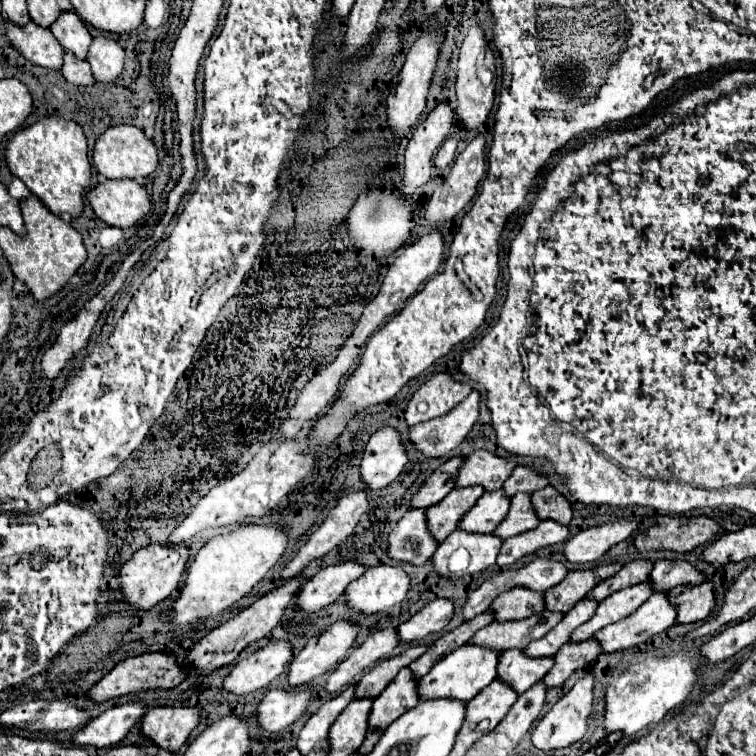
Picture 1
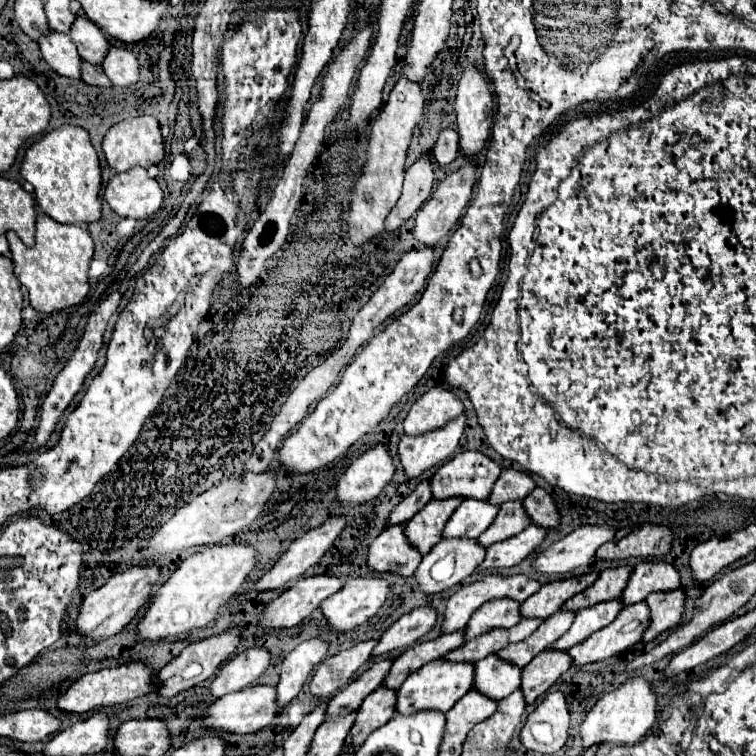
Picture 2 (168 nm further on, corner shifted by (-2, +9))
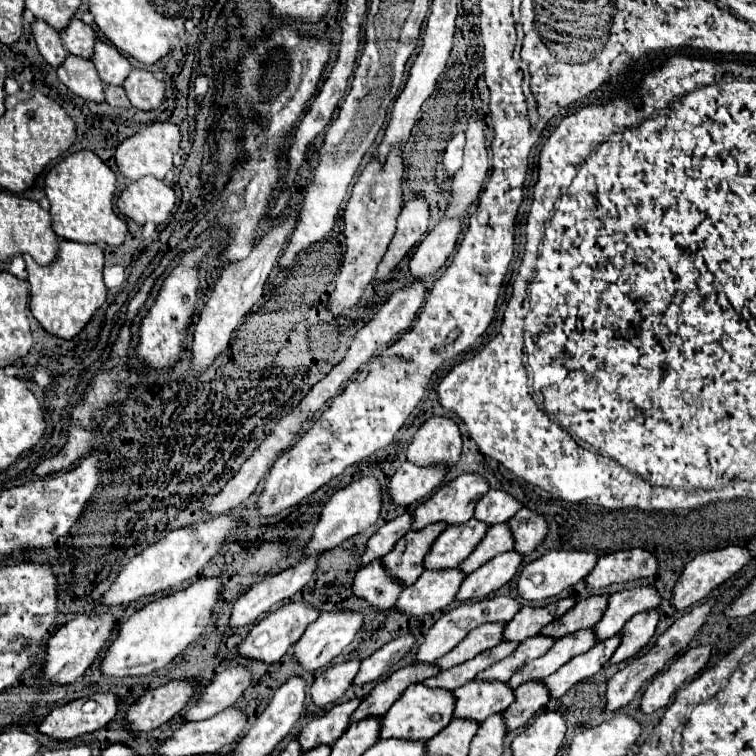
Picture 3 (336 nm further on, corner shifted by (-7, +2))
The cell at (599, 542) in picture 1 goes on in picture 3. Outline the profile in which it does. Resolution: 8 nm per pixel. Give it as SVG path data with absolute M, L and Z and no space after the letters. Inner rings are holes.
M551 550L545 556L525 564L525 568L521 570L517 588L519 594L525 600L543 600L543 598L553 598L557 596L561 590L581 582L587 578L587 574L595 568L599 556L591 550Z

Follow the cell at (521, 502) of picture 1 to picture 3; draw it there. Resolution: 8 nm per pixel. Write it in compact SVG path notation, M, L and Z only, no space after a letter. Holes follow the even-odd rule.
M503 522L499 526L489 526L487 536L469 554L469 558L463 560L463 564L459 568L465 574L471 574L473 570L477 570L479 566L483 566L485 562L489 562L497 554L507 552L507 550L513 550L513 546L515 546L515 540L513 540L513 532L511 532L511 528L509 528L507 522Z

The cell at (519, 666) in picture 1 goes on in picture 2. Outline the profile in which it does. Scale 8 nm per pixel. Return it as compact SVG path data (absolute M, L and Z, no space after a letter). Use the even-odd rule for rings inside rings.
M488 655L474 665L472 689L494 701L500 701L520 687L520 677L520 667L504 663L496 655Z

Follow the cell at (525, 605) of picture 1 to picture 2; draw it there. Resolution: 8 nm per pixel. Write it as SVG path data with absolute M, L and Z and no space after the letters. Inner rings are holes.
M494 599L484 603L472 617L470 623L464 627L464 643L488 633L490 629L510 629L514 627L522 617L520 617L520 603L512 599Z

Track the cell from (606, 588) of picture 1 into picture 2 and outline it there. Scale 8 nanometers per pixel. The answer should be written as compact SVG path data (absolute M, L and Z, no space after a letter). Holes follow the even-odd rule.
M628 565L606 569L604 573L600 573L600 577L586 591L568 599L562 607L562 611L574 611L576 613L576 611L592 607L596 603L618 599L620 593L624 591L624 587L626 587L630 573L632 573L632 567L628 567Z

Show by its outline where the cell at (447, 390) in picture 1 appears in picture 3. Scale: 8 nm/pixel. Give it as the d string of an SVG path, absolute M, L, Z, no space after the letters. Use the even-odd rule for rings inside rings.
M431 416L423 422L407 448L407 460L415 464L447 462L455 464L461 456L459 426L447 416Z

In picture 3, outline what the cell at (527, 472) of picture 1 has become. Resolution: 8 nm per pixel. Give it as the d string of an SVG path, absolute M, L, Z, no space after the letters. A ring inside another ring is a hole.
M489 490L475 506L475 518L481 522L487 522L489 526L507 522L515 512L523 508L523 502L513 498L505 490Z

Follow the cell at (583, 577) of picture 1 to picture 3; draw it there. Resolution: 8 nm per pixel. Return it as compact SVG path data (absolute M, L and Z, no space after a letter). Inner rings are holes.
M555 604L547 606L525 606L515 614L511 624L505 626L505 640L523 642L531 636L537 636L543 626L547 626L551 620L555 620Z

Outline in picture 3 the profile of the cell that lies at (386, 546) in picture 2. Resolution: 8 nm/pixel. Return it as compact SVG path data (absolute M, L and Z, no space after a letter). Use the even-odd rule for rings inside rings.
M377 558L355 574L353 590L371 606L379 610L389 610L403 592L403 584L397 578L393 578L389 570L383 568L383 560Z

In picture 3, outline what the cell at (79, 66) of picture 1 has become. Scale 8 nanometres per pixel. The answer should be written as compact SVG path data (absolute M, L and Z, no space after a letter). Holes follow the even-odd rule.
M105 86L105 102L111 106L121 106L121 108L131 108L127 102L125 90L121 86Z

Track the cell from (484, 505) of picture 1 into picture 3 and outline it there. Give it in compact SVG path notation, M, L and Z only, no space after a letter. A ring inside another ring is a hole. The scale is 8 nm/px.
M471 518L469 522L463 522L459 526L445 528L431 546L431 552L425 558L425 568L435 570L459 566L487 534L487 528L489 526L479 522L477 518Z

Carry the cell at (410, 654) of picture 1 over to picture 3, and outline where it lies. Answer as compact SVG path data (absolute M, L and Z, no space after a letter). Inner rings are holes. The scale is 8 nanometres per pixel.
M353 698L349 702L337 704L333 706L329 712L325 712L323 716L317 716L315 720L311 720L301 732L299 732L299 742L305 750L311 750L311 746L319 746L319 744L329 744L333 746L333 742L337 738L343 736L343 732L349 726L349 720L355 712L355 708L361 704L363 698Z

